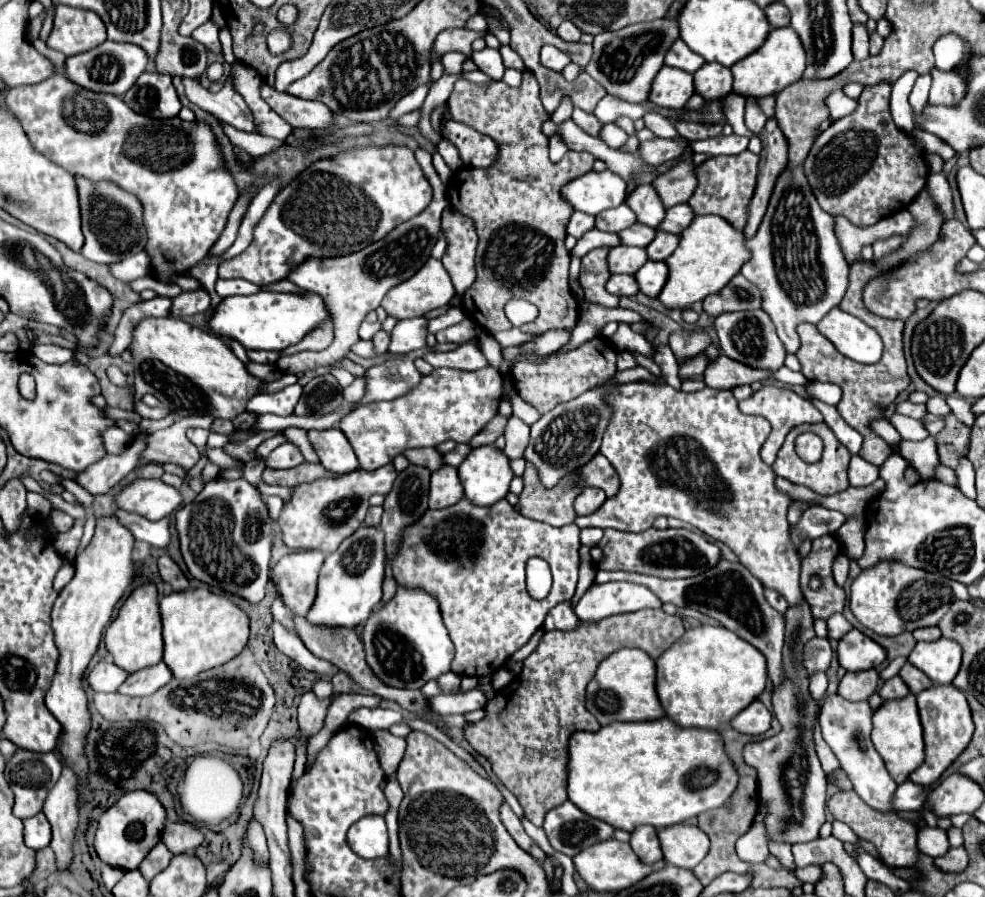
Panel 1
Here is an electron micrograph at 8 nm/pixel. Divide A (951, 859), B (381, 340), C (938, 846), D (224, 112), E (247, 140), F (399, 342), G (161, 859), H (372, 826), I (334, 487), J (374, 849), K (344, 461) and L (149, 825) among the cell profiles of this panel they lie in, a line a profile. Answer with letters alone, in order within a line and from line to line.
A
B
C
D
E
F
G
H J
I
K
L

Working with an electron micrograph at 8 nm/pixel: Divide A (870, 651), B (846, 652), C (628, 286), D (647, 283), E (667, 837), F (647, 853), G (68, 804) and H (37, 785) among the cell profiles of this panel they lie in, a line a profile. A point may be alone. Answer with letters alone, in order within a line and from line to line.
A B
C
D
E
F
G
H

